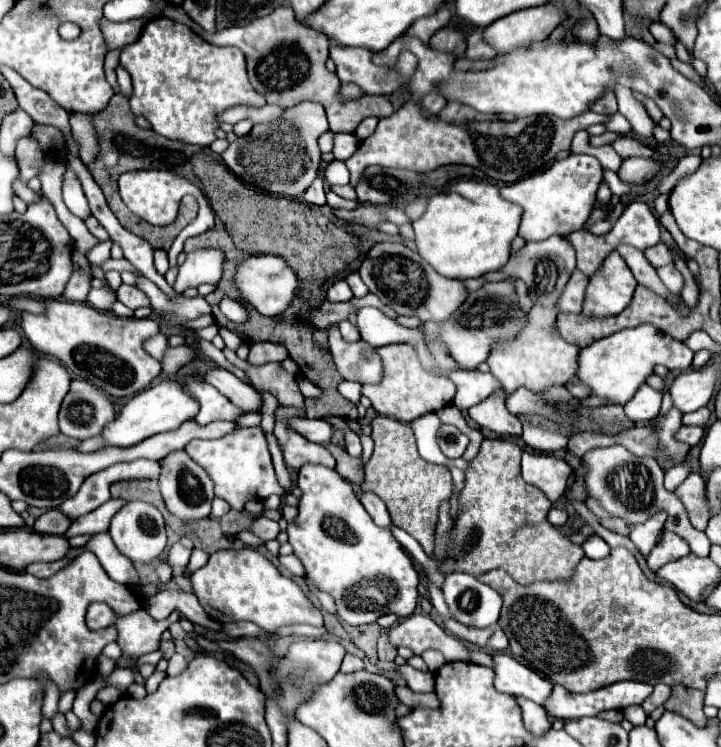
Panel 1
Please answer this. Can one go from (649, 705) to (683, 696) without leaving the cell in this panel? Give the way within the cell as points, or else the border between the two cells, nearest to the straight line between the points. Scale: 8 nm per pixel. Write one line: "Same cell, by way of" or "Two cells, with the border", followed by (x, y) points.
Two cells, with the border (664, 706), (666, 704), (666, 701), (669, 701), (669, 698), (671, 697), (672, 686)

